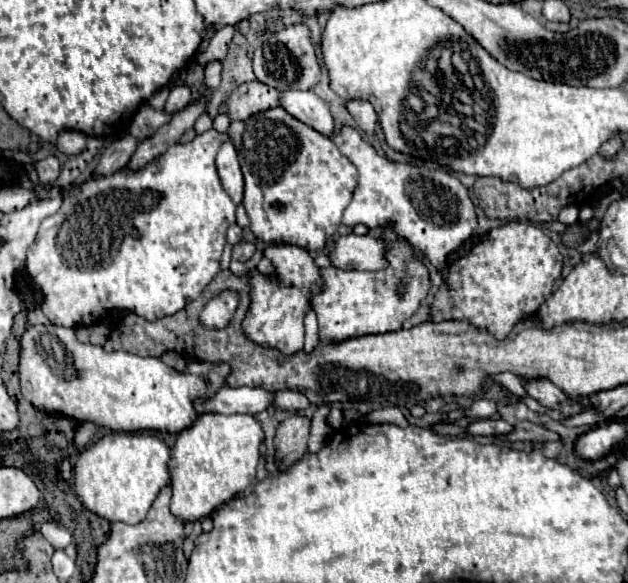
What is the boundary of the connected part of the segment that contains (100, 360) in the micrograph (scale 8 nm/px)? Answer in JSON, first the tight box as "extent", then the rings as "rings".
{"extent":[20,325,230,433],"rings":[[[32,325],[24,331],[20,339],[20,389],[24,399],[28,399],[36,409],[44,413],[58,413],[62,417],[74,417],[78,421],[94,421],[96,425],[108,427],[112,431],[140,431],[154,429],[166,433],[178,433],[192,425],[196,411],[192,401],[196,397],[214,395],[230,373],[228,365],[210,365],[188,361],[188,369],[178,373],[176,369],[164,365],[156,357],[138,357],[126,351],[104,351],[92,343],[80,343],[74,335],[74,329],[56,327],[56,325]]]}

